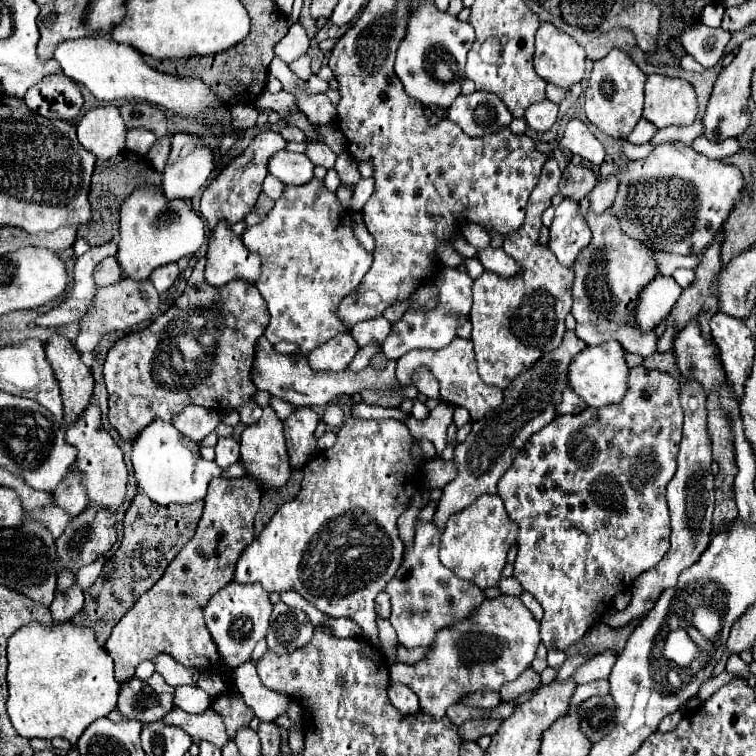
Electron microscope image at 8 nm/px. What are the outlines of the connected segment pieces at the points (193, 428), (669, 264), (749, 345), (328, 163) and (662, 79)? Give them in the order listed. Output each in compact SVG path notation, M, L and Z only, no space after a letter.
M189 405L173 417L173 425L195 443L201 443L219 423L221 417L215 409L207 409L199 405Z
M704 249L699 255L687 256L657 251L653 254L653 257L656 261L659 272L663 276L672 276L673 272L677 268L695 269L695 267L697 267L697 265L701 262L705 251L706 249Z
M715 313L711 317L711 335L721 351L721 363L725 367L727 381L733 387L737 401L741 401L755 355L751 331L743 321L731 319L725 313Z
M307 143L305 155L313 161L313 165L323 165L325 169L333 169L337 157L325 143Z
M649 75L645 81L643 117L655 127L687 127L697 117L695 89L677 77Z

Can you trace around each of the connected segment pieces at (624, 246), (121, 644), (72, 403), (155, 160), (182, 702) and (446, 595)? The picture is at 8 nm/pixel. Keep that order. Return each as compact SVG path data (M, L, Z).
M609 211L595 215L595 243L587 245L573 267L575 281L571 287L573 293L573 317L577 319L575 333L587 345L601 345L605 341L619 341L627 351L649 357L657 349L655 331L641 333L635 323L631 323L631 311L635 309L635 299L655 275L655 263L651 251L639 241L621 233L617 217Z
M215 477L209 483L209 493L205 497L205 509L197 525L197 533L173 559L163 577L121 617L105 643L105 649L115 663L115 677L119 683L131 679L135 675L135 667L141 661L153 659L159 653L171 655L185 667L227 673L229 689L213 701L213 709L223 717L231 739L239 727L251 723L255 713L243 703L243 697L231 679L231 669L223 665L217 645L205 625L203 609L209 599L233 579L241 551L253 541L253 517L259 509L259 497L261 491L251 479Z
M53 335L45 345L47 361L59 383L63 397L63 421L65 427L75 423L79 415L87 409L93 395L93 375L87 365L83 365L77 349L63 335Z
M163 137L151 151L149 151L149 161L153 163L153 167L161 173L163 171L163 167L165 167L165 159L167 159L167 153L169 153L169 143L171 143L171 139L169 137Z
M183 685L175 691L175 707L181 707L187 713L203 713L211 707L211 699L201 687Z
M417 523L413 549L403 555L401 567L397 569L395 577L389 581L389 585L385 589L391 595L391 607L393 607L389 621L399 635L399 643L407 649L431 645L431 639L435 637L435 631L469 617L473 607L479 605L485 599L485 593L479 587L475 587L475 583L459 579L451 569L447 569L439 563L439 539L441 539L441 531L433 523Z

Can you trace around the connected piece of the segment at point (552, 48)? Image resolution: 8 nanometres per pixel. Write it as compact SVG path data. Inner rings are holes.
M541 23L535 37L535 71L547 83L569 89L585 75L583 47L553 23Z

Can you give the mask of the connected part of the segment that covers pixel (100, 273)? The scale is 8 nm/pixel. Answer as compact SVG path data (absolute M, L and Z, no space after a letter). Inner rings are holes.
M115 257L103 259L103 261L95 267L93 277L95 277L97 287L107 287L107 285L113 285L113 283L117 283L119 279L123 279L123 275L121 275L121 271L119 271L119 263L117 263Z

